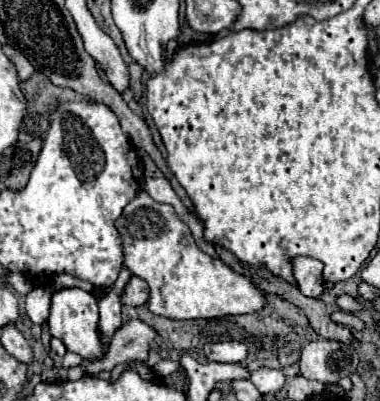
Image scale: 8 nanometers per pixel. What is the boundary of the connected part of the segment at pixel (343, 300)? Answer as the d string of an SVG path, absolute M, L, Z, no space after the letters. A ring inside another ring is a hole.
M347 293L339 295L339 297L335 299L335 303L339 305L341 311L347 311L347 313L359 313L359 311L363 311L361 301L359 301L357 297L353 297L353 295L347 295Z

